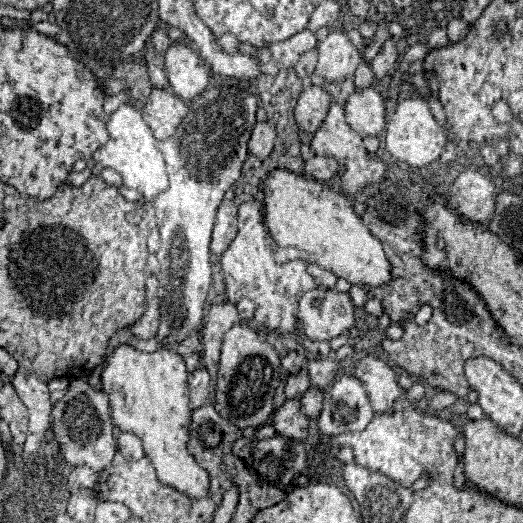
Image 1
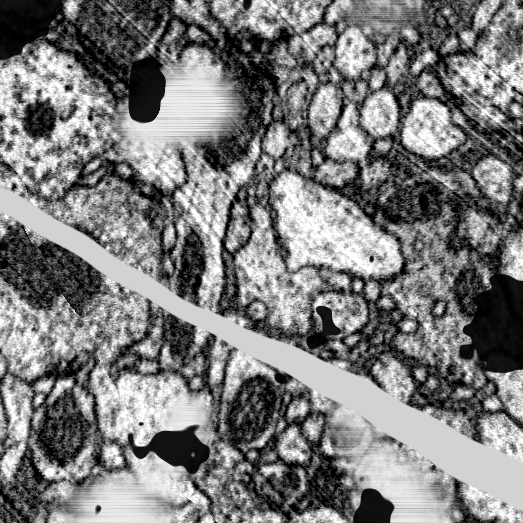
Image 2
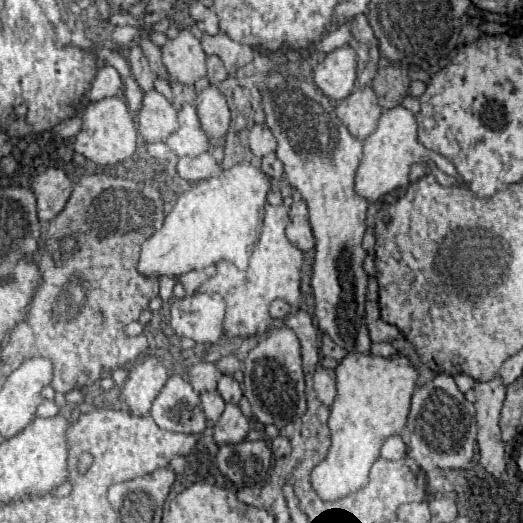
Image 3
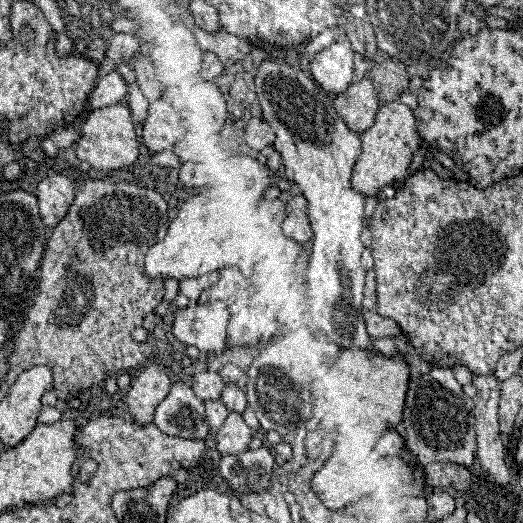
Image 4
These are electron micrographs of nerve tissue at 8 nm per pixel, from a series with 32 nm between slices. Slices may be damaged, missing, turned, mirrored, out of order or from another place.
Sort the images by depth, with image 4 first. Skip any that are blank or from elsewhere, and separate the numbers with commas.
4, 3, 2, 1

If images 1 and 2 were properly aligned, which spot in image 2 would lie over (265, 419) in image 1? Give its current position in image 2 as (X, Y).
(267, 442)

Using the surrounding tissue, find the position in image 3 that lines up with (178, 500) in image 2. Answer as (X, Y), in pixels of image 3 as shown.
(327, 494)

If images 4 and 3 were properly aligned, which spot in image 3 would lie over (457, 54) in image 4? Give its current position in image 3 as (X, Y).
(460, 61)

